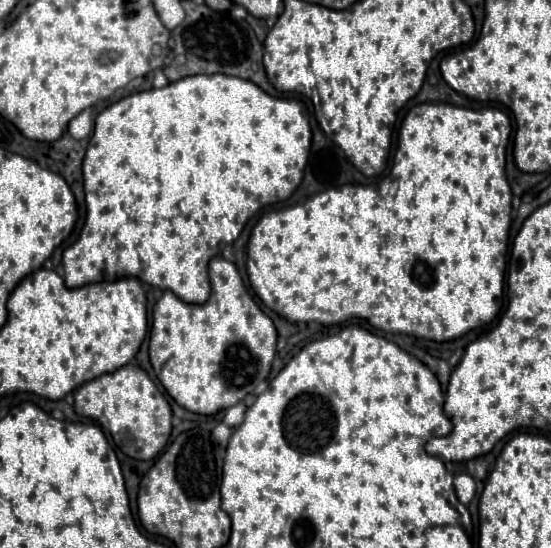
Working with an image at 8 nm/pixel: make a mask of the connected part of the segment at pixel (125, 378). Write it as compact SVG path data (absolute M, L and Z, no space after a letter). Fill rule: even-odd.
M127 363L113 373L89 381L87 385L87 401L103 401L103 415L109 421L109 433L125 455L147 461L155 459L163 451L171 435L171 407L137 363Z

